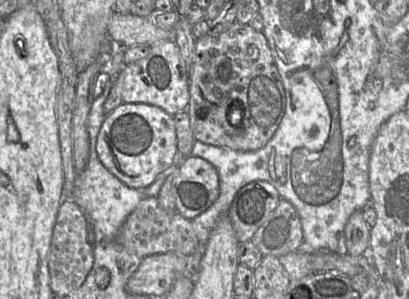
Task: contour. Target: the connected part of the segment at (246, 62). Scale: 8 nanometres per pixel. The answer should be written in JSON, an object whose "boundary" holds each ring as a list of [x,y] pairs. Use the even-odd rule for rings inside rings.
{"boundary":[[[235,22],[218,36],[206,34],[196,40],[186,109],[196,141],[243,152],[257,151],[273,137],[285,109],[285,89],[262,32]],[[225,64],[229,64],[230,74],[227,80],[221,80],[217,70]]]}

